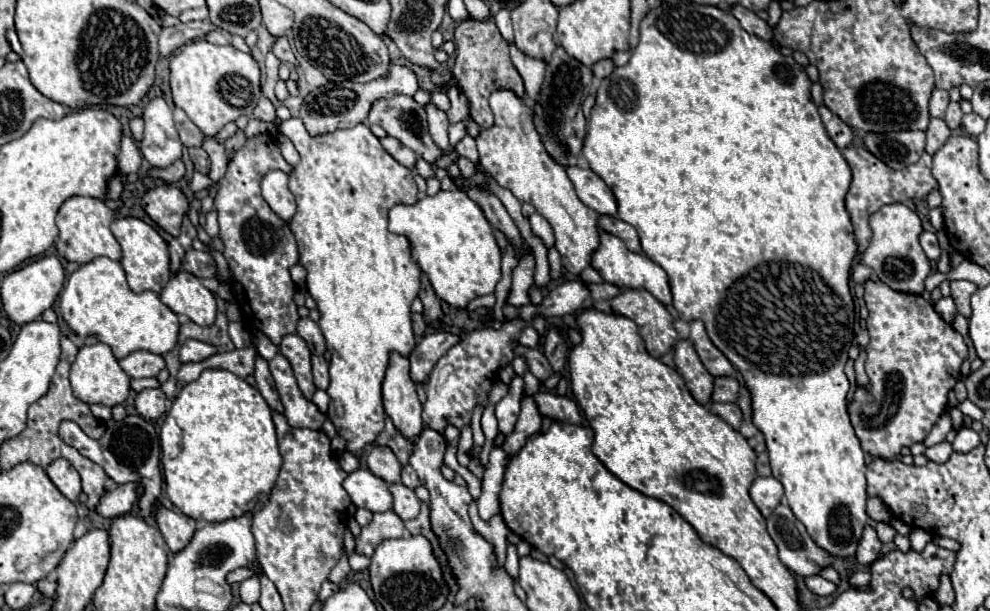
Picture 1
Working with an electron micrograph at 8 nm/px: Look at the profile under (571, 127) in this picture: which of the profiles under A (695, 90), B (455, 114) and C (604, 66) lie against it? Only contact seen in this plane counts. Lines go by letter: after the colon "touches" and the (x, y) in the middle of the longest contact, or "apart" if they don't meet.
A: touches (583, 140)
B: apart
C: touches (592, 74)

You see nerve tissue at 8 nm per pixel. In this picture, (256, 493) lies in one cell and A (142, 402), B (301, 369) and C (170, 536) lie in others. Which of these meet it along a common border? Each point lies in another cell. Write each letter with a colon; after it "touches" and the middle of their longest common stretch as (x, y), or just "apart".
A: touches (166, 410)
B: apart
C: touches (186, 515)

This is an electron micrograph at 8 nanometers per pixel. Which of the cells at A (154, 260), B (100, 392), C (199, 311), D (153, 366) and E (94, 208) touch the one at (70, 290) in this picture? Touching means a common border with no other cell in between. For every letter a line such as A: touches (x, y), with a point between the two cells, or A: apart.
A: touches (129, 285)
B: touches (105, 344)
C: touches (167, 305)
D: touches (140, 350)
E: touches (101, 256)

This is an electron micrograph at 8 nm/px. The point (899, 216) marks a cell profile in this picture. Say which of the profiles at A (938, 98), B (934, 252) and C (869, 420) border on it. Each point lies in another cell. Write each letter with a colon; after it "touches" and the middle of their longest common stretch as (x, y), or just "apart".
A: apart
B: touches (923, 249)
C: touches (898, 290)

